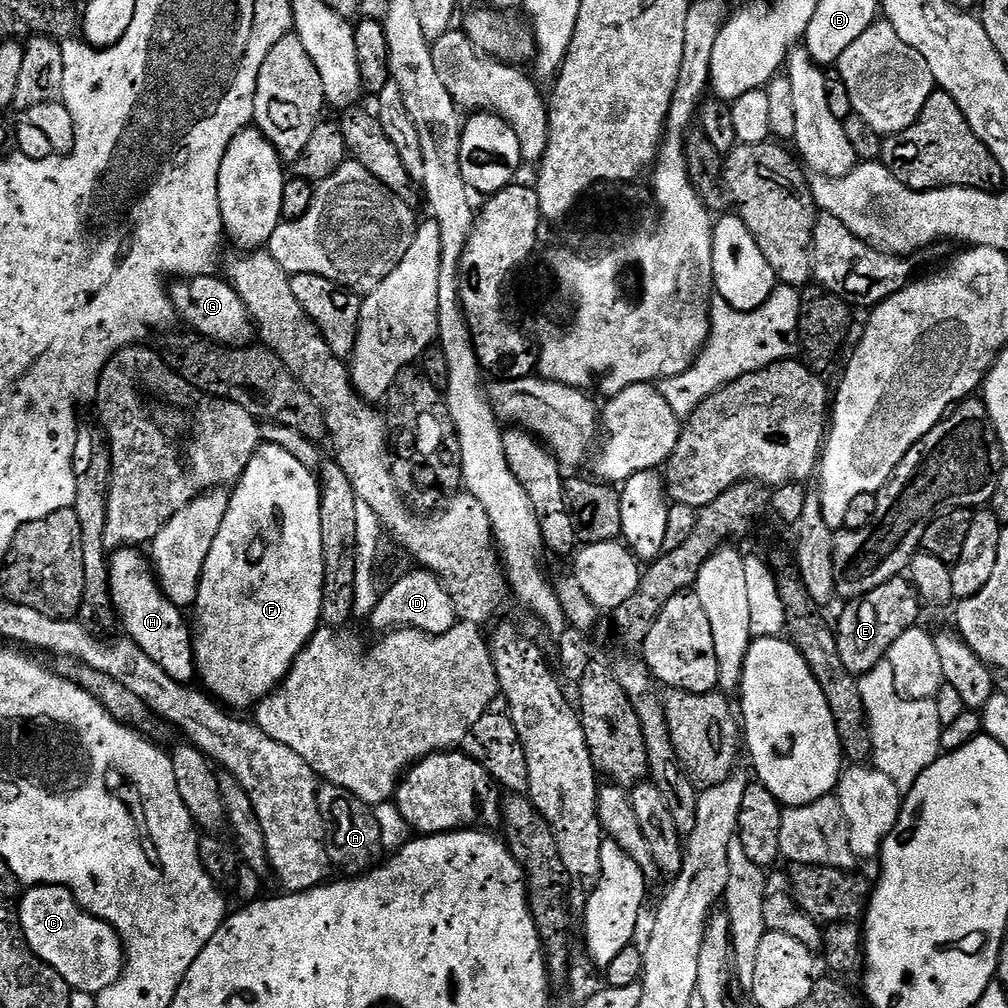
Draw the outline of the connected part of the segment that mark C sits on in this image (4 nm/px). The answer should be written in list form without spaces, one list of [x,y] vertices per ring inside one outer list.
[[[37,884],[29,887],[19,897],[18,915],[20,929],[24,932],[24,940],[30,951],[43,964],[53,968],[67,982],[73,993],[92,992],[91,994],[99,994],[120,980],[126,959],[120,936],[106,921],[99,920],[96,916],[91,916],[89,912],[85,912],[73,899],[71,892],[67,892],[66,889],[57,884]]]

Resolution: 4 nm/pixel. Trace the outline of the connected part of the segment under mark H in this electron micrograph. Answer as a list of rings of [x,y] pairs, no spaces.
[[[133,548],[115,549],[109,557],[108,579],[113,609],[123,624],[127,639],[132,640],[155,665],[182,685],[195,679],[195,656],[192,650],[191,627],[184,624],[185,616],[160,589],[151,569],[146,568],[139,551]]]

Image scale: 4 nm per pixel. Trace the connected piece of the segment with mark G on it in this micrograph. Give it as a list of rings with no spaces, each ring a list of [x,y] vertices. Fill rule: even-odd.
[[[219,275],[193,276],[181,279],[171,285],[170,295],[172,306],[177,317],[185,320],[191,331],[201,335],[205,340],[213,340],[216,344],[225,346],[244,346],[253,339],[254,325],[248,315],[244,303],[227,279]]]

